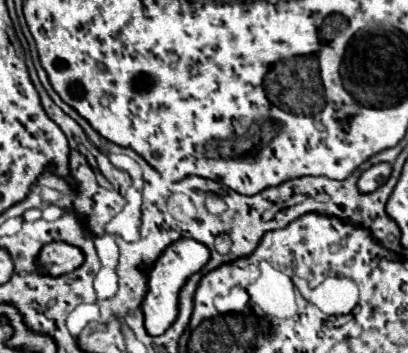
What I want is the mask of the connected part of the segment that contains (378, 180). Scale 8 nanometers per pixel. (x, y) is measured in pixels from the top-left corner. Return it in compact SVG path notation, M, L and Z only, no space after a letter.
M380 162L380 164L370 166L370 168L360 176L360 180L358 180L360 192L364 192L364 194L374 192L378 186L382 186L382 184L388 180L390 172L392 172L392 166L390 166L388 162Z

